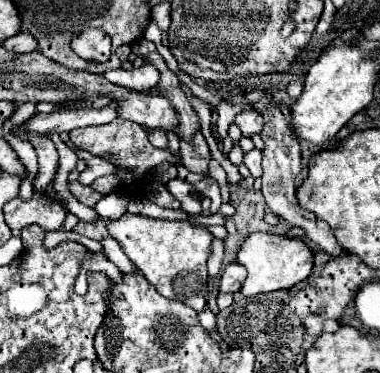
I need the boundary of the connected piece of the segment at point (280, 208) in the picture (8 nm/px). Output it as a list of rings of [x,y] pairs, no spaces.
[[[268,105],[266,109],[262,109],[260,115],[264,117],[262,131],[266,131],[266,133],[260,133],[260,137],[264,141],[264,149],[262,149],[262,153],[264,153],[264,157],[262,157],[262,177],[260,179],[262,179],[262,193],[264,193],[268,209],[274,215],[278,215],[284,221],[288,221],[290,225],[302,227],[306,231],[308,239],[314,241],[316,245],[320,245],[328,255],[332,255],[332,257],[342,255],[344,249],[334,239],[334,233],[330,231],[330,227],[324,221],[316,219],[314,213],[310,213],[310,211],[306,211],[304,207],[298,205],[294,183],[296,183],[296,175],[300,173],[300,147],[298,147],[298,139],[290,133],[288,121],[280,113],[280,109],[272,107],[272,105]]]

